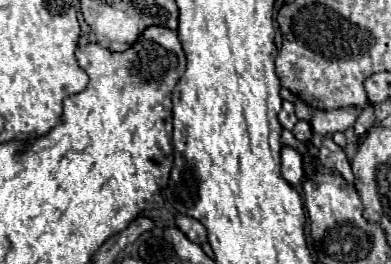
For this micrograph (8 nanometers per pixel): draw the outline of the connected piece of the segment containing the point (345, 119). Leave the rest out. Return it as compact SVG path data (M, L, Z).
M346 108L346 110L314 110L310 118L310 126L320 136L330 136L334 132L344 132L350 128L360 114L360 108Z

